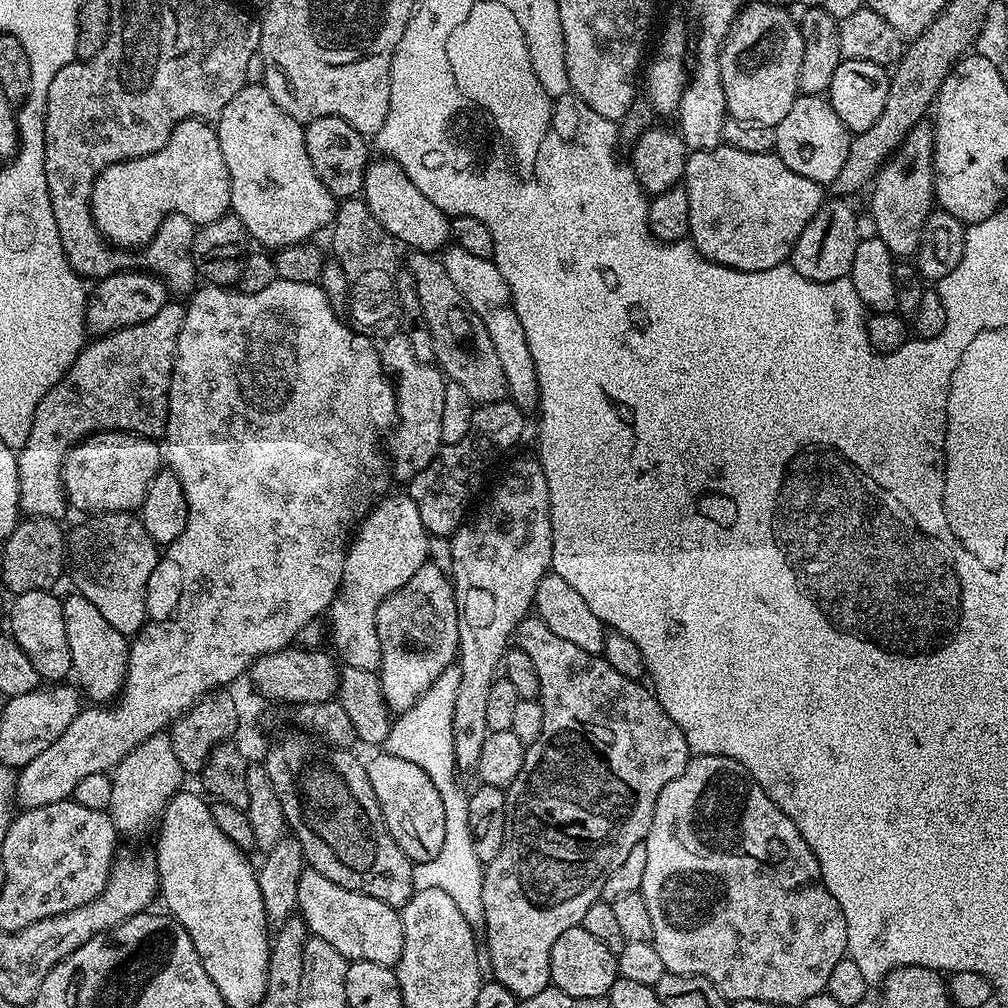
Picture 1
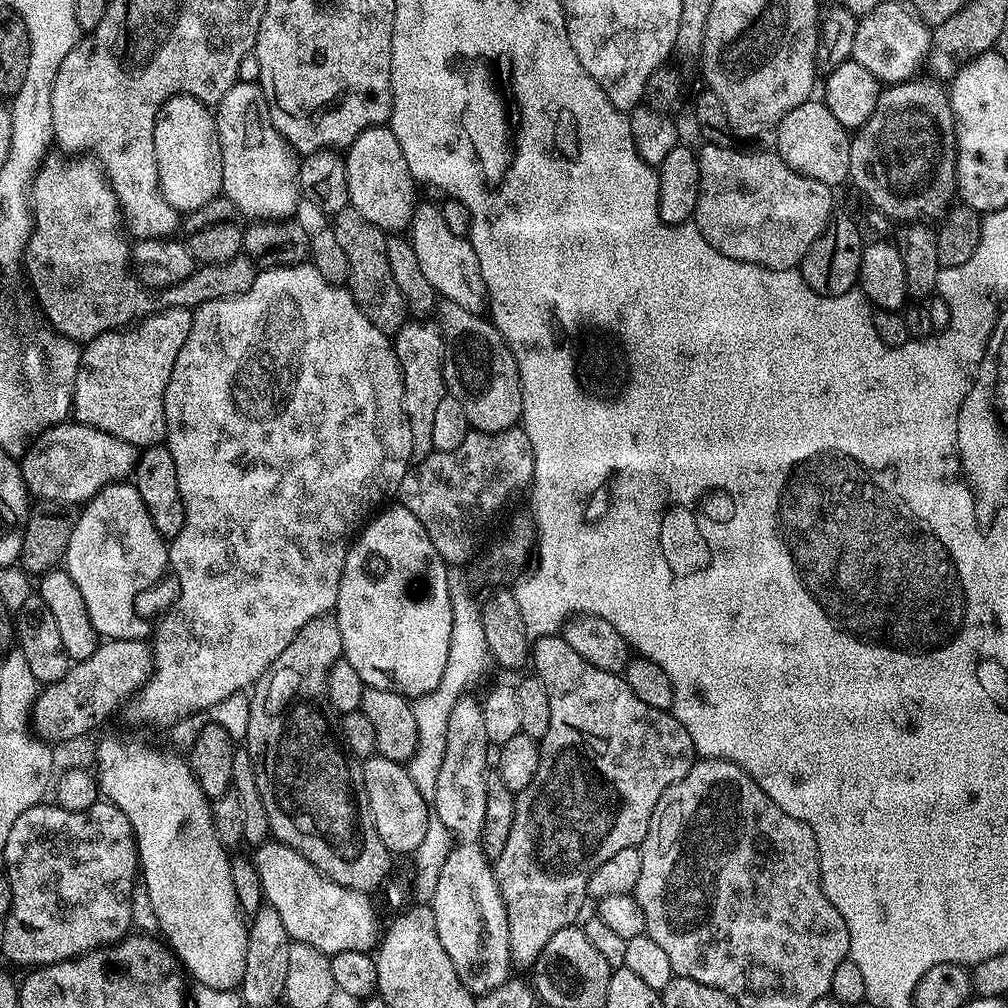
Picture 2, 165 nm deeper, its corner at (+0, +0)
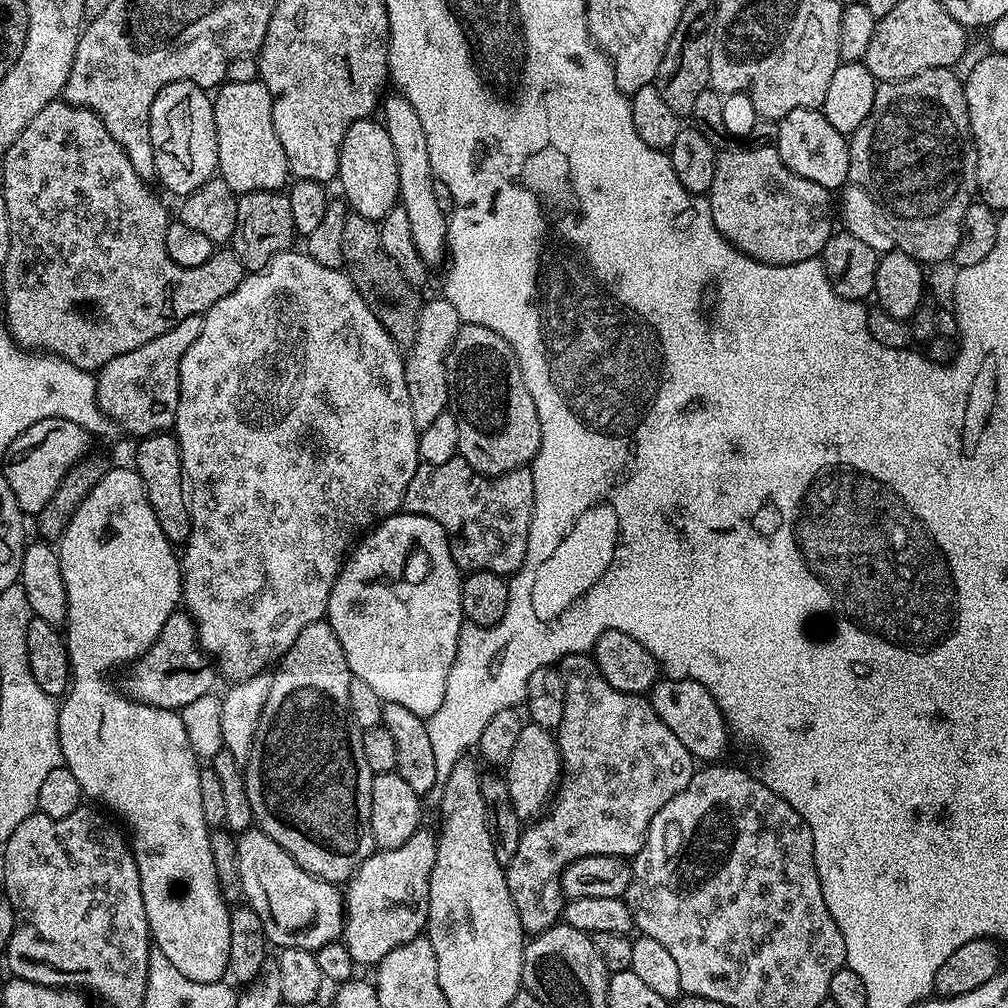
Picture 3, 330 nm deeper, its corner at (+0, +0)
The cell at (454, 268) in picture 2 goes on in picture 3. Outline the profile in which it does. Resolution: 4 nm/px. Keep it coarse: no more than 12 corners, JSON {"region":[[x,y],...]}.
{"region":[[385,95],[382,123],[398,158],[399,203],[414,246],[445,259],[448,217],[434,198],[426,130],[402,95]]}

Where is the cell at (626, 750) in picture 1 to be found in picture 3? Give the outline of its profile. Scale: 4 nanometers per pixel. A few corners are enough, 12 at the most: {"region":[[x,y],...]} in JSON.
{"region":[[591,655],[558,667],[562,775],[506,865],[528,934],[567,864],[635,857],[693,756]]}

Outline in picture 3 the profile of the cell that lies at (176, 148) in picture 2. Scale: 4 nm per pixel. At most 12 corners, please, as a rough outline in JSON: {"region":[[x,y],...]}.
{"region":[[170,82],[150,106],[156,176],[176,198],[218,172],[213,97]]}

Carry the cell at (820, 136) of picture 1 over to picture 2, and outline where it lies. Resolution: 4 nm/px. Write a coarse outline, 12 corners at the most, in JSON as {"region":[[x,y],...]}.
{"region":[[823,99],[794,106],[776,152],[829,186],[849,179],[852,136]]}

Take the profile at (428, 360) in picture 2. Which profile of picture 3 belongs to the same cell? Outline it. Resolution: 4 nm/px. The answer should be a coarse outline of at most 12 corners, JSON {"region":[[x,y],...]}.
{"region":[[446,299],[420,305],[404,361],[418,430],[449,407],[444,363],[461,323]]}

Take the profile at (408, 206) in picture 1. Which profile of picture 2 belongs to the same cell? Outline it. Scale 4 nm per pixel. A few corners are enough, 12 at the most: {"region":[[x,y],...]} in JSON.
{"region":[[391,127],[346,149],[348,202],[386,234],[416,213],[418,181]]}

